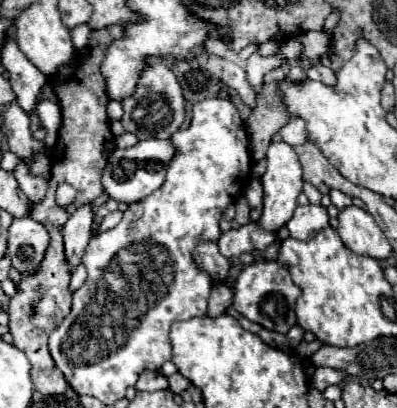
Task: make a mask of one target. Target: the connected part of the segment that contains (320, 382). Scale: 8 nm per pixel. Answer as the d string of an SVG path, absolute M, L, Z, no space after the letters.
M317 369L313 373L313 379L311 379L311 385L319 391L323 391L325 387L329 385L339 385L341 383L341 377L349 379L349 375L345 371L339 371L339 369Z

